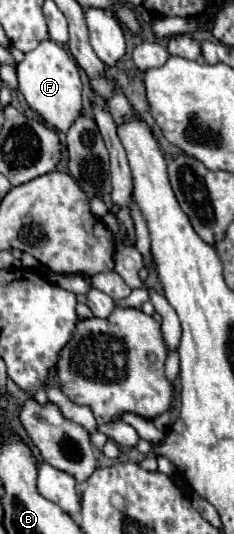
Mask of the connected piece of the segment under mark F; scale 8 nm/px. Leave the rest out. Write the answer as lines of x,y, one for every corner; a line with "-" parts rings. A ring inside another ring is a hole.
40,41
36,49
28,51
24,59
16,65
18,71
18,91
24,95
26,103
40,113
40,117
56,131
68,131
72,121
80,117
82,109
82,81
78,65
72,57
54,41

